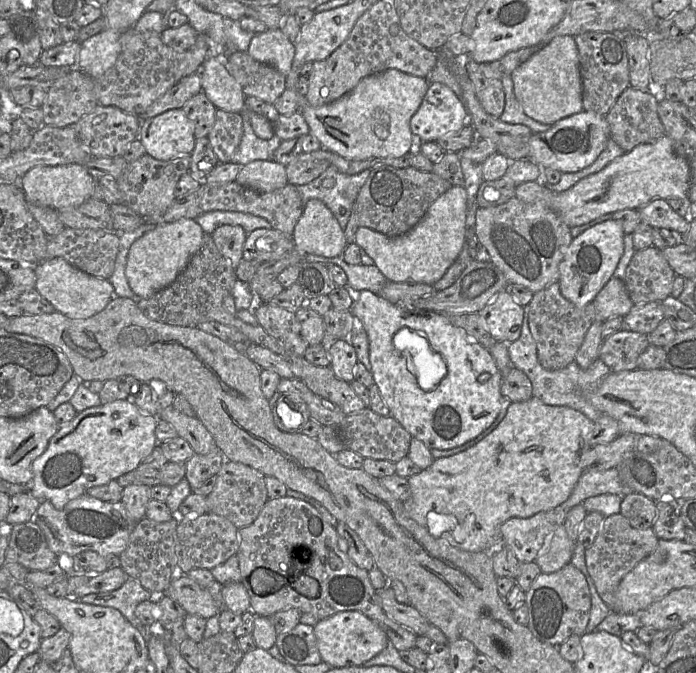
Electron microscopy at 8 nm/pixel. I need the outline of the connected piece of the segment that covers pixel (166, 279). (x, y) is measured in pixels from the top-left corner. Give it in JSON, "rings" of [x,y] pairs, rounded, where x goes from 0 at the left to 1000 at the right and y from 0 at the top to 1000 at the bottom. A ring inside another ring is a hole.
{"rings":[[[257,325],[227,333],[221,340],[197,355],[185,370],[180,409],[194,444],[216,443],[243,425],[267,398],[284,373],[293,345],[280,325]]]}

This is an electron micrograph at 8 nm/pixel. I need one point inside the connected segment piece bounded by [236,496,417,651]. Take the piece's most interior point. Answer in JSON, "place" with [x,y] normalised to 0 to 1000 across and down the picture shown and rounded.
{"place":[384,841]}

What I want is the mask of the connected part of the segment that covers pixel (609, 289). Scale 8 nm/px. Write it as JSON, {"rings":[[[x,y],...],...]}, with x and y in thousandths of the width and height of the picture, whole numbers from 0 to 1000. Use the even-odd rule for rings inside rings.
{"rings":[[[881,410],[858,437],[852,452],[855,477],[861,478],[888,470],[897,473],[911,453],[897,418]]]}

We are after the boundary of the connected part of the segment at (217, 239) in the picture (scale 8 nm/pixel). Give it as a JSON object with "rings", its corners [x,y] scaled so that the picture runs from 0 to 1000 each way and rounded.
{"rings":[[[319,334],[312,337],[303,351],[316,376],[339,400],[348,386],[349,367],[355,346],[345,334]]]}

